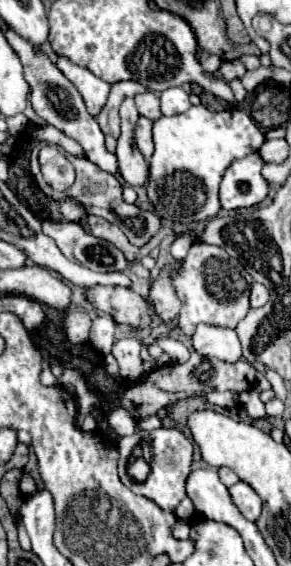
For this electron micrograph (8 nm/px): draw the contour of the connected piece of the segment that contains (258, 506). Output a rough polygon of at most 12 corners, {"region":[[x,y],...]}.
{"region":[[246,484],[230,488],[230,498],[242,516],[256,522],[262,510],[260,496]]}

